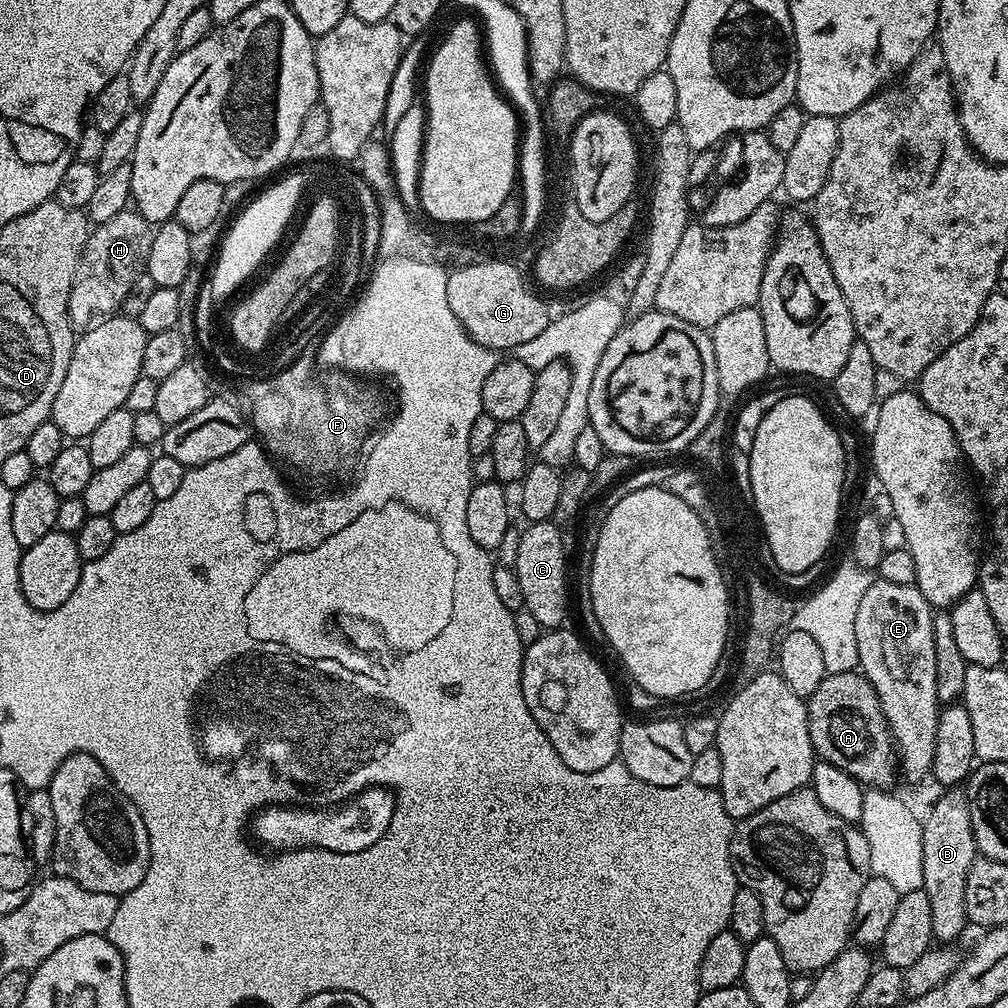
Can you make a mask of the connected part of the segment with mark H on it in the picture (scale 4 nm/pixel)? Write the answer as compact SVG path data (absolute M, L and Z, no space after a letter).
M125 210L114 214L114 218L110 218L110 222L102 222L89 231L88 241L82 250L82 258L78 262L78 270L74 270L74 282L70 286L68 321L72 323L73 329L87 330L93 324L120 312L126 294L130 294L130 286L134 286L134 282L145 271L153 231L153 225L149 224L148 220L142 218L140 213L135 210Z

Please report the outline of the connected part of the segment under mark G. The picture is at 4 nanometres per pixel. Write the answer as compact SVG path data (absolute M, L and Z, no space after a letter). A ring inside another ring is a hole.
M484 258L483 268L471 268L460 272L460 275L448 272L446 298L450 302L450 310L454 310L454 318L458 318L474 342L493 350L514 350L522 346L522 342L530 342L530 338L546 330L550 319L549 305L537 303L528 296L524 288L521 288L517 275L518 270L514 270L504 258Z

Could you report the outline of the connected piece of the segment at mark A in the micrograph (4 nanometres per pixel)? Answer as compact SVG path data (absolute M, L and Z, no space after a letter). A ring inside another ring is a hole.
M859 671L828 674L806 703L812 750L823 763L846 770L862 786L893 787L896 776L898 780L896 746L878 694L866 677Z

